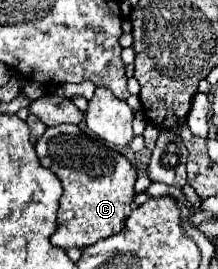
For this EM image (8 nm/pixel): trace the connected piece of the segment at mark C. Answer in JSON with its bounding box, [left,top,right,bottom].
[35,124,137,248]

